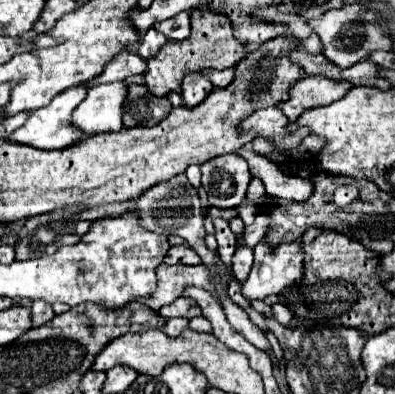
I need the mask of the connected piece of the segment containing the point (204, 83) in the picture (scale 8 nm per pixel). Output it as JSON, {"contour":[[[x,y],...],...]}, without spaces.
{"contour":[[[191,72],[191,74],[187,74],[187,76],[183,78],[183,84],[181,84],[183,102],[185,102],[185,106],[189,106],[189,108],[201,104],[211,90],[213,90],[213,84],[211,84],[201,72]]]}

